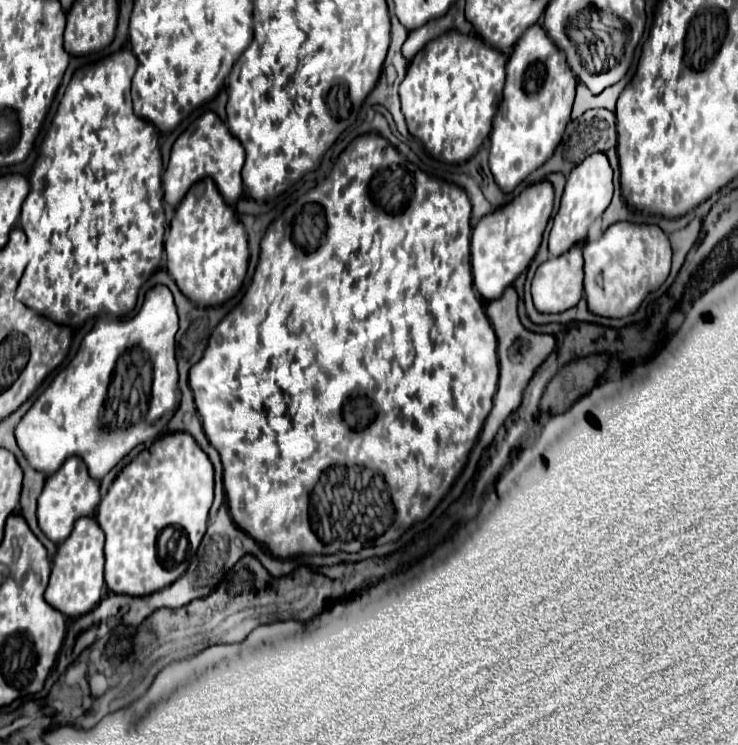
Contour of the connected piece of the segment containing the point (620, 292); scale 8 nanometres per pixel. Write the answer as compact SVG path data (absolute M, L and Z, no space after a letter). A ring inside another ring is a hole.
M613 223L597 241L585 241L585 297L589 311L603 317L625 317L637 311L649 291L659 289L671 269L671 245L657 225Z

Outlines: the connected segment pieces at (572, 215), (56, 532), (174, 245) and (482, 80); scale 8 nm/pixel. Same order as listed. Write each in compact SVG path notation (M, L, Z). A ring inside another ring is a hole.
M591 153L585 157L567 177L567 185L561 197L561 205L557 215L553 217L553 227L549 233L549 253L553 257L565 253L571 245L585 241L589 225L601 217L601 213L607 209L613 195L613 169L605 157L605 153Z
M69 457L59 467L59 471L55 471L45 481L43 493L39 497L39 507L37 507L39 527L53 543L61 543L69 537L73 523L79 517L93 517L95 515L97 505L99 505L99 481L89 477L87 467L83 465L83 461L79 457Z
M211 177L191 185L169 225L165 241L167 271L181 293L200 308L215 307L231 299L247 273L249 263L248 234L237 219L233 207L225 205Z
M455 29L429 41L409 63L407 75L401 81L401 109L409 127L409 133L423 141L425 149L439 161L461 163L467 161L483 143L491 131L491 121L501 99L505 83L505 55L483 43L477 35L463 35Z

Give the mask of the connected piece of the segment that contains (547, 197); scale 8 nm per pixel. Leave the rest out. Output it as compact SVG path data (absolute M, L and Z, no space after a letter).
M539 181L539 183L533 183L527 189L523 189L505 207L499 207L497 211L479 219L479 223L473 227L473 233L471 233L471 271L473 271L473 283L483 299L491 301L495 297L501 297L503 289L509 287L529 267L531 259L535 257L535 253L541 245L541 237L543 237L545 225L551 217L551 211L553 211L553 187L549 181Z

